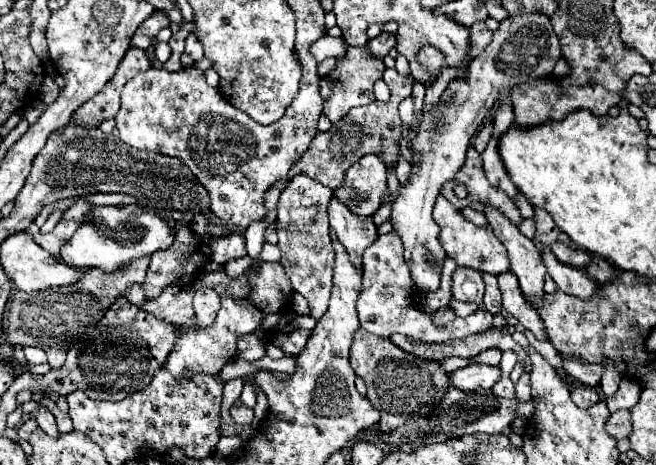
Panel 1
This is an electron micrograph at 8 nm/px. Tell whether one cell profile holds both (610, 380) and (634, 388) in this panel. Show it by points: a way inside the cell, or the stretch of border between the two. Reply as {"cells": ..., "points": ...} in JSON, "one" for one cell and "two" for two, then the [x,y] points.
{"cells":"two","points":[[603,397],[612,396],[618,390],[618,387],[620,386],[621,380],[623,378]]}

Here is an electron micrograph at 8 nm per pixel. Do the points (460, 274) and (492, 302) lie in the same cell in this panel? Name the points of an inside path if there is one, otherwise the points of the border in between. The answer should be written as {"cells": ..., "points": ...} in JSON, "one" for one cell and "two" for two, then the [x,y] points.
{"cells":"two","points":[[482,273],[481,276],[483,277],[486,286],[486,293],[485,297],[483,298],[483,303]]}

